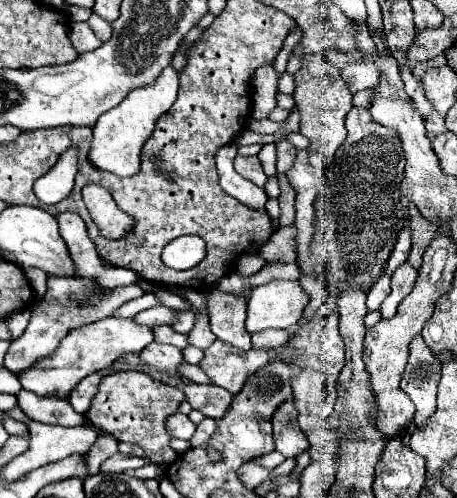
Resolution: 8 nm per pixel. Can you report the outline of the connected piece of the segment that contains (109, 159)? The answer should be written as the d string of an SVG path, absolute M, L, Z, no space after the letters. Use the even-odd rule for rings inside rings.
M169 65L155 79L155 83L131 91L127 99L123 99L117 107L109 109L93 127L93 143L89 153L91 163L119 177L135 175L139 171L139 151L147 141L147 137L151 135L157 117L169 111L169 107L175 103L177 89L179 89L179 77L177 77L177 71Z

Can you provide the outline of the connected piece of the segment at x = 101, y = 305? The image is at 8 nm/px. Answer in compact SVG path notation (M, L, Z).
M51 276L47 279L47 301L49 307L47 309L35 309L31 312L31 321L25 329L25 333L19 339L11 341L11 347L5 355L5 367L19 375L23 373L27 367L33 367L35 363L47 359L49 355L55 353L55 349L59 347L59 341L73 329L73 327L81 327L87 323L105 319L109 315L113 315L123 303L137 299L143 295L143 289L137 285L127 285L127 287L117 287L113 291L101 291L99 295L93 295L93 285L89 279L77 279L77 277L55 277Z

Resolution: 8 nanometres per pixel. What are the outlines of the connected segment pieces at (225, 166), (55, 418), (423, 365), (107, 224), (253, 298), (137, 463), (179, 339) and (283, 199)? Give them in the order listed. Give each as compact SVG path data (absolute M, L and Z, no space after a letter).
M229 143L225 147L219 149L217 153L217 171L219 171L219 185L221 189L235 197L239 203L251 207L251 209L263 209L267 203L267 193L263 189L259 189L257 185L249 183L247 179L243 179L235 169L233 169L233 159L237 155L237 147L235 143Z
M21 389L17 393L17 403L19 403L21 411L31 421L49 423L49 425L63 425L63 427L77 427L77 425L85 423L83 415L75 413L73 407L65 399L39 397L39 395L31 393L31 391Z
M417 335L411 341L409 363L401 379L401 389L415 403L417 411L415 411L413 421L417 427L425 425L427 417L435 411L435 395L437 395L439 379L441 379L441 365L431 355L423 337Z
M87 183L81 191L83 201L93 217L93 221L99 225L101 235L107 239L121 239L127 231L131 231L133 225L129 223L129 217L117 209L115 201L111 199L109 191L97 183Z
M273 279L271 283L253 287L247 299L247 331L289 329L301 319L307 301L309 295L299 281Z
M115 453L115 455L111 455L111 457L101 465L101 471L121 473L121 471L129 471L129 469L143 467L143 465L147 465L147 463L149 463L149 461L147 461L147 459L141 459L141 457L129 457L129 455L123 455L123 453Z
M167 325L155 327L153 331L155 331L155 341L157 341L157 343L159 343L159 341L161 341L161 343L169 343L169 345L175 345L175 347L179 347L179 349L189 347L187 335L181 335L181 333L177 333L175 329L171 329L171 327L167 327Z
M277 173L277 179L279 179L279 187L281 187L279 225L291 225L291 223L295 223L295 191L289 185L289 179L283 173Z

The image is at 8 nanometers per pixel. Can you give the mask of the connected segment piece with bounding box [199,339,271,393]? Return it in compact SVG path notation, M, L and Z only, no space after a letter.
M216 339L209 349L205 349L205 357L199 363L199 367L211 377L215 385L231 393L237 393L245 385L245 379L249 379L255 371L265 367L269 361L271 355L265 349L239 351Z

